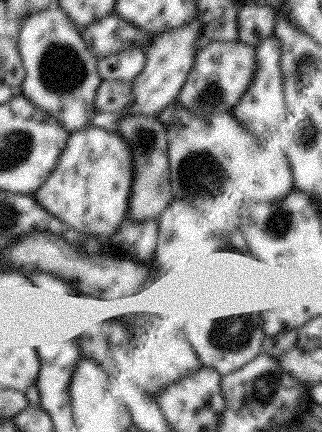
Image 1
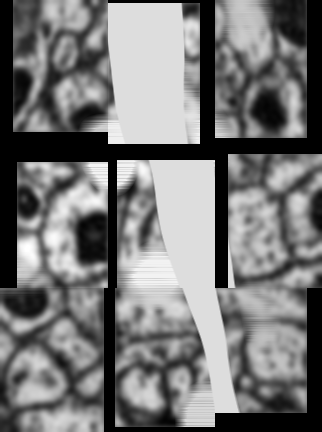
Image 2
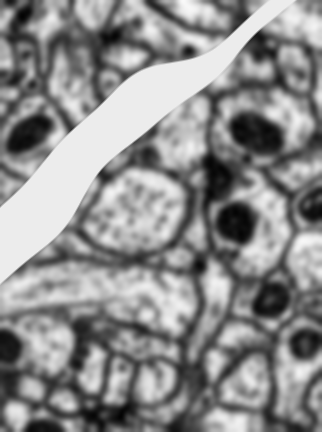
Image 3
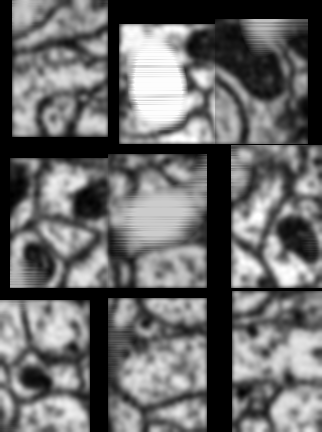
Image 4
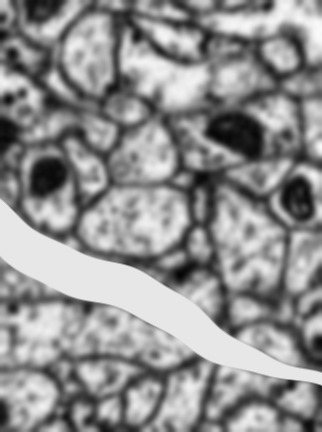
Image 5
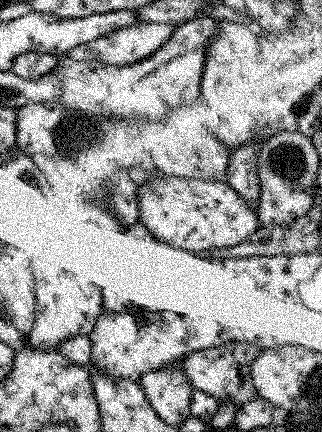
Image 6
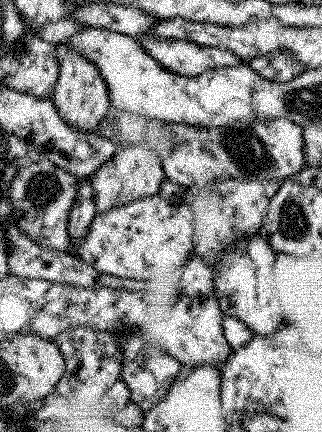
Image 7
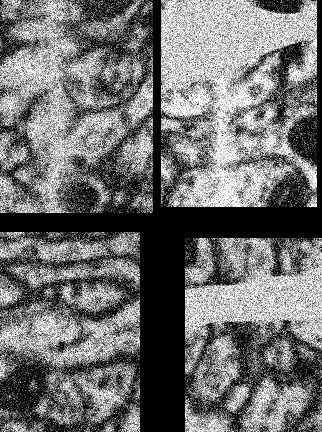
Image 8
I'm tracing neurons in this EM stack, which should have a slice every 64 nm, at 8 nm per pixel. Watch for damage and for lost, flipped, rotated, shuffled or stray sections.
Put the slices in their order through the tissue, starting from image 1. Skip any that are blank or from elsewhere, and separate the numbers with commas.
1, 2, 3, 4, 5, 6, 7, 8

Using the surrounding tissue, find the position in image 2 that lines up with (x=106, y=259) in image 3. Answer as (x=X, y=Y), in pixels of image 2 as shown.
(x=260, y=285)

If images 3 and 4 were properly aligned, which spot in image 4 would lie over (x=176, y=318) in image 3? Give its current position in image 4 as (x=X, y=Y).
(x=146, y=385)

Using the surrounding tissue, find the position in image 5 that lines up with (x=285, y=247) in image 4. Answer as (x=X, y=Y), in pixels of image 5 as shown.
(x=58, y=190)

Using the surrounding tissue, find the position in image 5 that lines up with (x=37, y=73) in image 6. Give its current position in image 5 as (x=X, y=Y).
(x=280, y=59)

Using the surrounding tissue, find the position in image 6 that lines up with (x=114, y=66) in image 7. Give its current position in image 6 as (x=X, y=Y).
(x=194, y=56)

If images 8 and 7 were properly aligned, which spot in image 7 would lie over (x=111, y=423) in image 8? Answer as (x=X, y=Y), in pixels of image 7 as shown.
(x=162, y=178)

